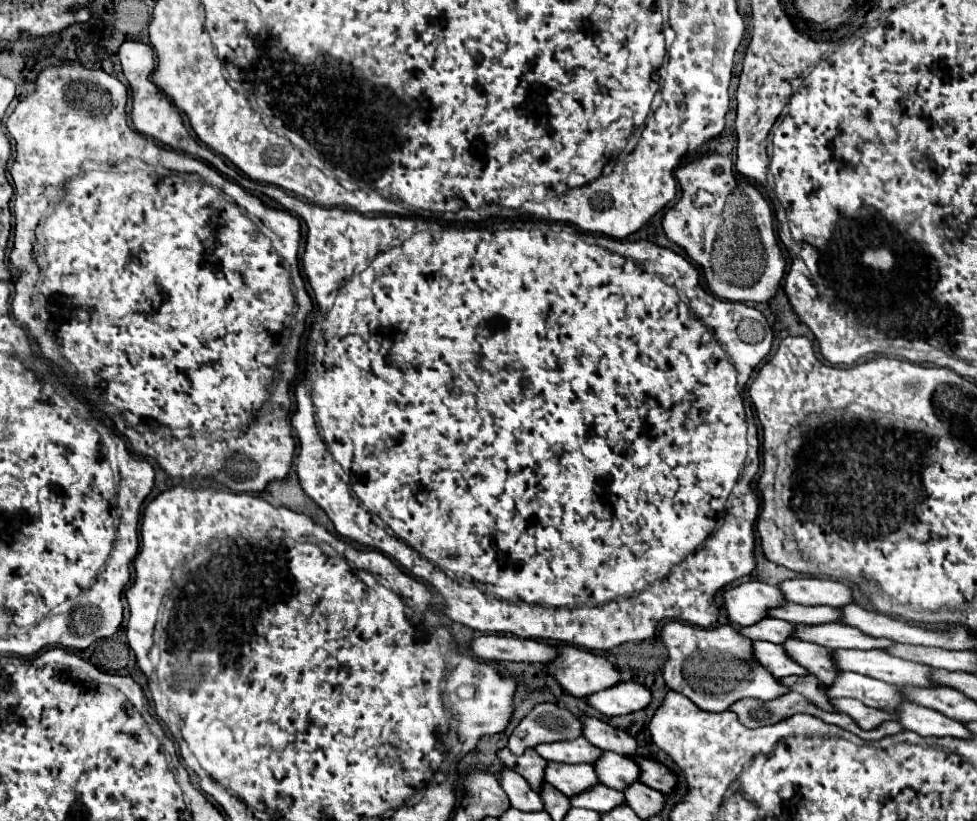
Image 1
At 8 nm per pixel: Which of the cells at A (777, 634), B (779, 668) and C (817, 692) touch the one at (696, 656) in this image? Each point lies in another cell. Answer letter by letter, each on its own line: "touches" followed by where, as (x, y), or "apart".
A: touches (740, 632)
B: touches (761, 664)
C: touches (782, 685)

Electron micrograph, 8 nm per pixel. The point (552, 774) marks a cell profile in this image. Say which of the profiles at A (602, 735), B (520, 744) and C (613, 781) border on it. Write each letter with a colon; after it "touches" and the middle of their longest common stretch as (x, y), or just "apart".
A: apart
B: apart
C: touches (595, 772)

